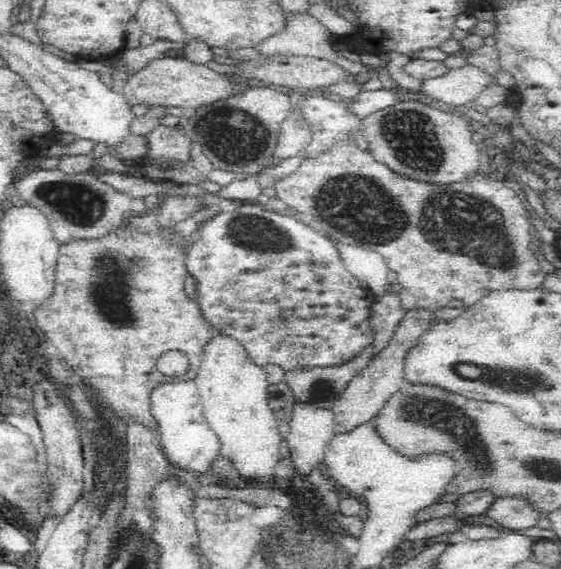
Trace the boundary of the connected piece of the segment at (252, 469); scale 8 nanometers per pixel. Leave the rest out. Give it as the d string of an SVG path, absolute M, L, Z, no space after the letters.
M213 332L210 340L201 346L201 364L197 372L197 388L201 394L201 402L205 420L220 438L221 457L233 459L236 470L244 477L268 481L273 478L274 468L281 460L280 431L278 422L269 406L267 374L265 366L251 357L244 342L237 336L225 335L225 332Z

